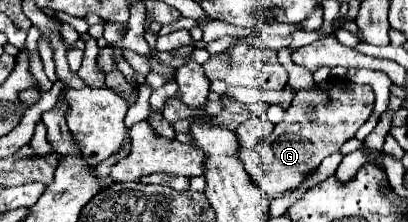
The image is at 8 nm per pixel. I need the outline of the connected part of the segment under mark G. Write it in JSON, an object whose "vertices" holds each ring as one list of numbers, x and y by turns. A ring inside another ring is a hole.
{"vertices":[[330,79,316,85,312,91,296,91,286,117,274,127,270,137,254,149,238,147,238,159,242,161,250,179,268,195,278,197,284,191,298,187,324,157,338,151,356,131,366,123,374,107,374,91,370,85,356,85,348,79],[308,113,316,115,316,121,308,121]]}

